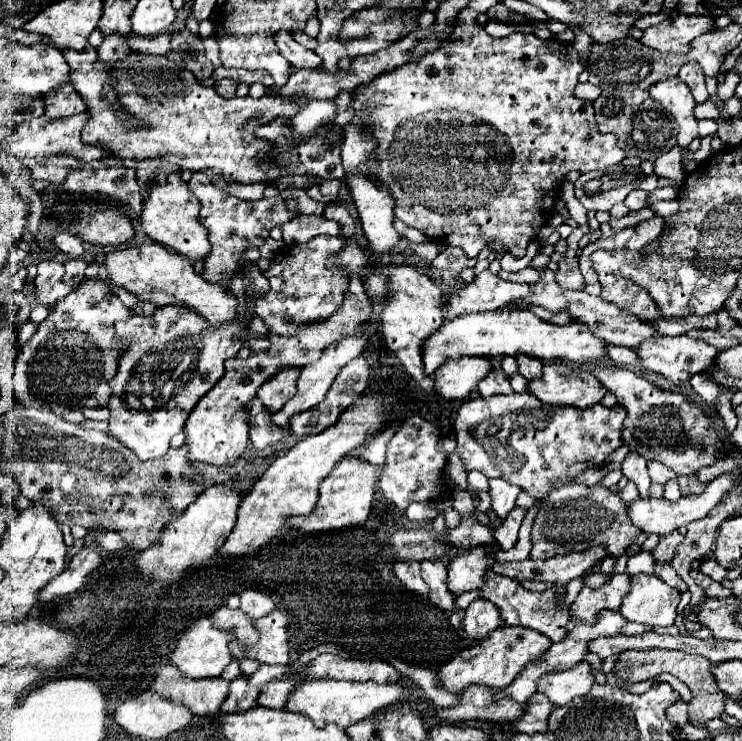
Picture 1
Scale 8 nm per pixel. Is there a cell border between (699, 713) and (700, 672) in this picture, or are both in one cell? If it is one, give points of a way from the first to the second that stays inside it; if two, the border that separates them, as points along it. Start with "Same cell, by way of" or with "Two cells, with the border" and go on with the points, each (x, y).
Same cell, by way of (698, 693)

